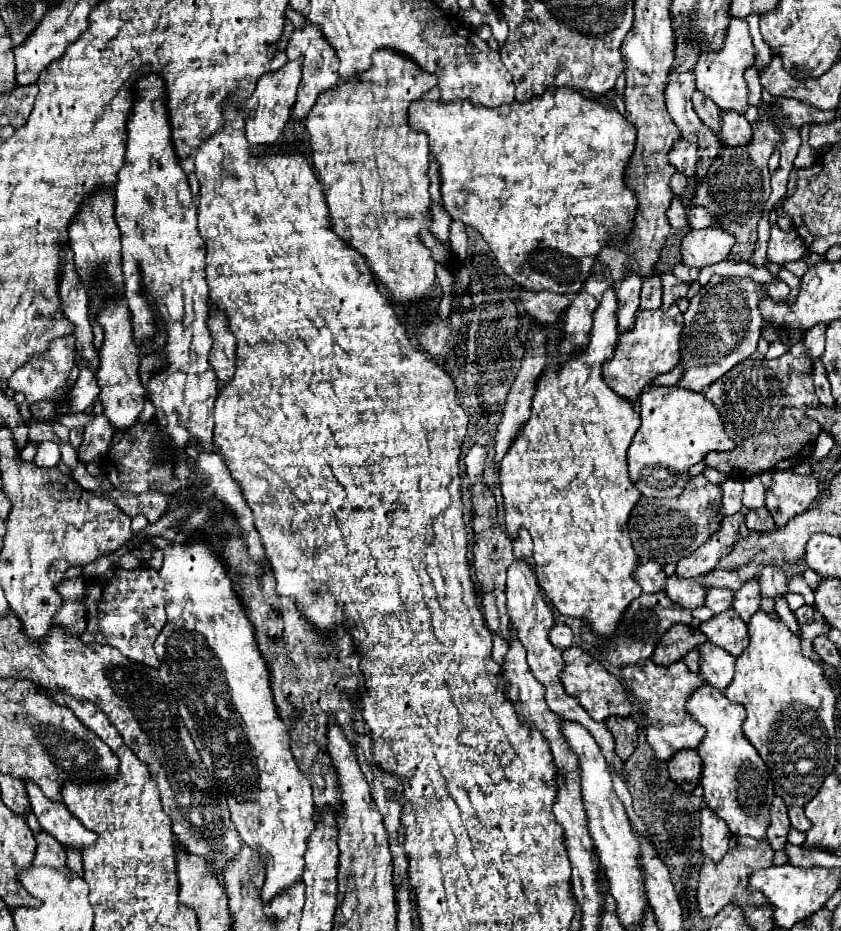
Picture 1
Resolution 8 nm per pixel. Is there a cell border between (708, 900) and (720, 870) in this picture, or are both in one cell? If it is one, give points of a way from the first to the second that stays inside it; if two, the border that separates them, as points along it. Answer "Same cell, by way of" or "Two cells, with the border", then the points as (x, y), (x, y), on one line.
Same cell, by way of (718, 884)

